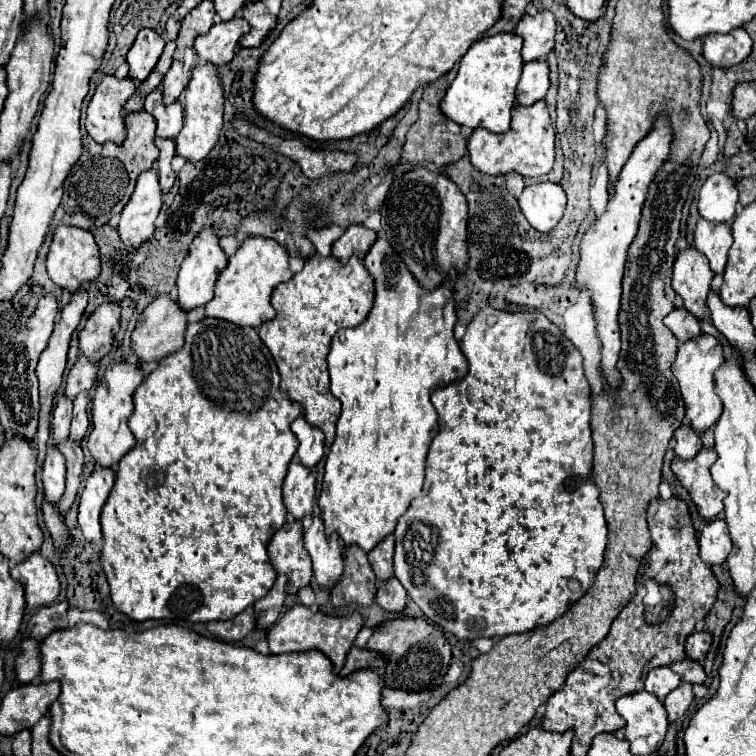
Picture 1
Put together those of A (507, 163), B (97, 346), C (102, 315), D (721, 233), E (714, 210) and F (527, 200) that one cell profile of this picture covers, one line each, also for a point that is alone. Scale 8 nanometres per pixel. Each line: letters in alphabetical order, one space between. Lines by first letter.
A
B C
D
E
F

